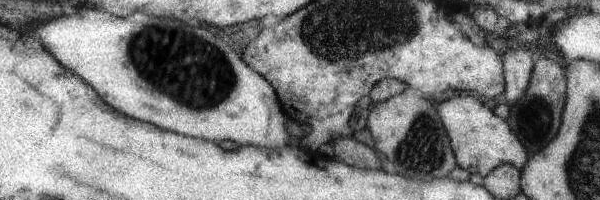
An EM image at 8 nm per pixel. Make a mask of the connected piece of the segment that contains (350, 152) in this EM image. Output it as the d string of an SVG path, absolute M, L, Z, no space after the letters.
M353 135L348 137L334 137L334 147L338 157L358 169L384 169L382 159L374 147L368 147L357 141Z

